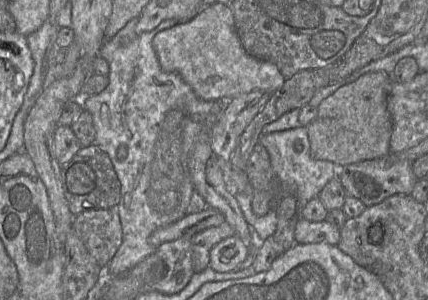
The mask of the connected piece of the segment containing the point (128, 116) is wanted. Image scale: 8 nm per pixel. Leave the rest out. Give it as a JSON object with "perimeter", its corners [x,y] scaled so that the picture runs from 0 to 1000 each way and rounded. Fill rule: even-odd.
{"perimeter":[[[325,53],[306,63],[269,120],[248,130],[231,170],[231,187],[255,213],[255,277],[250,290],[224,317],[196,320],[192,360],[203,367],[217,393],[222,423],[222,480],[245,503],[264,547],[266,567],[283,607],[283,657],[273,683],[273,703],[285,750],[285,813],[266,857],[248,890],[257,920],[280,920],[306,900],[364,827],[350,810],[353,780],[383,753],[414,740],[437,713],[437,697],[456,647],[453,617],[439,560],[439,523],[453,477],[442,483],[439,443],[446,377],[458,363],[460,320],[451,300],[428,270],[390,273],[376,263],[371,200],[357,160],[357,127],[371,107],[367,90],[350,107],[329,117],[318,110],[318,83]],[[360,243],[367,257],[336,250]],[[278,487],[297,487],[299,510],[290,533],[273,527]]]}

